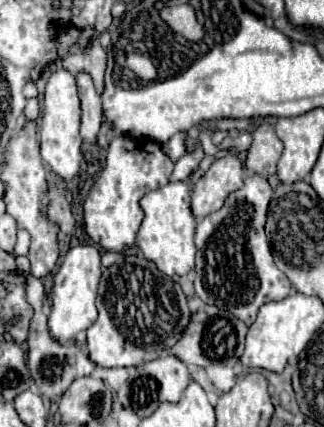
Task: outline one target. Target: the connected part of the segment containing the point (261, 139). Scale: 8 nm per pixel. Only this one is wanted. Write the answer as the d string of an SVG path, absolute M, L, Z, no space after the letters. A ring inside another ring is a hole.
M263 123L253 131L253 143L245 159L245 169L261 177L275 175L277 161L283 153L283 143L275 135L273 125Z

